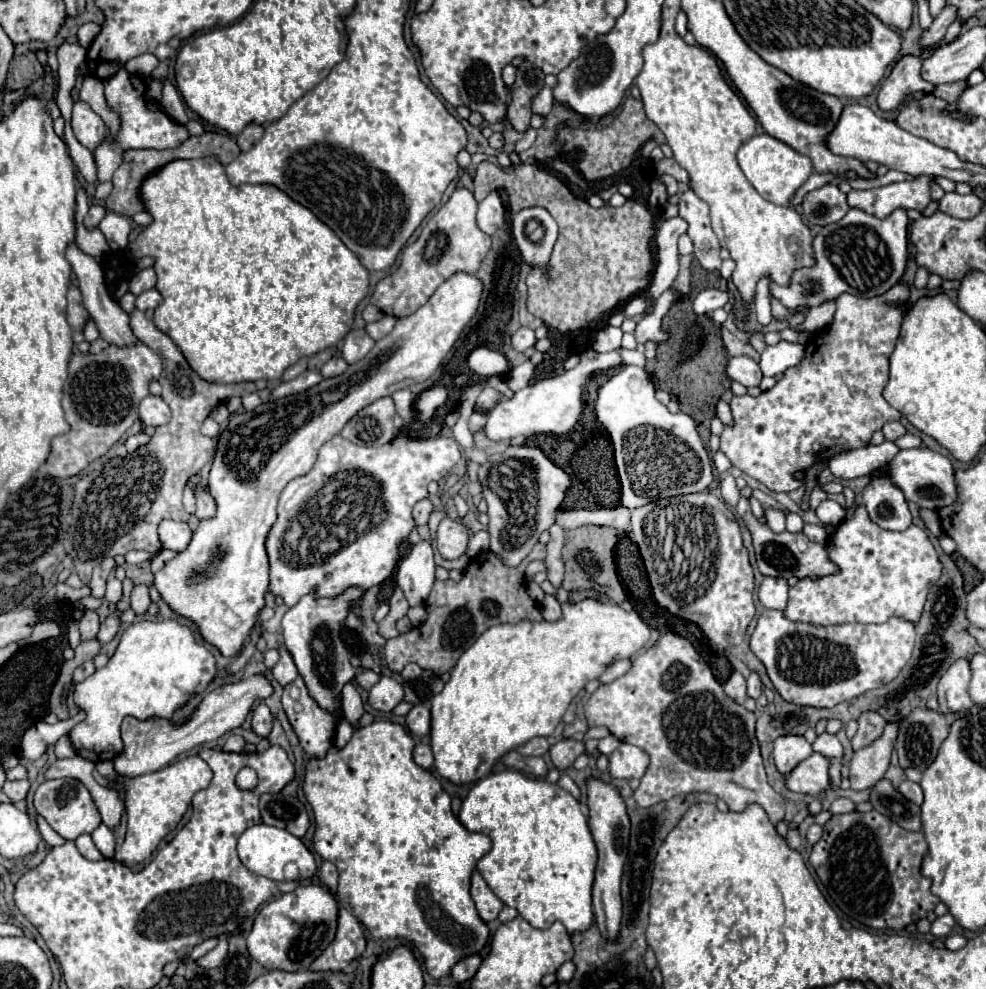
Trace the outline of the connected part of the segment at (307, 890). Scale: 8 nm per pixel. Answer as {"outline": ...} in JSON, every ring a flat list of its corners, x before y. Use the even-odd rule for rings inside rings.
{"outline":[[319,882,301,884,293,892,281,894,259,910,253,922,253,930,247,938,247,950,265,968,279,968,287,972,305,970,335,940,337,920,339,902,335,894]]}

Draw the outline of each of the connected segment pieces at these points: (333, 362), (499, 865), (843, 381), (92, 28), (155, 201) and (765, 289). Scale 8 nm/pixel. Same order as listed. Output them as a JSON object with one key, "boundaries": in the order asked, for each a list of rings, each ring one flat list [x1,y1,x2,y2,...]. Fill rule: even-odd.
{"boundaries":[[[333,356,331,360,327,360,323,366,321,366,321,376,323,378,331,378,331,376,339,376,339,374,343,374,345,370,347,370,347,362,341,358,341,356]],[[517,770,493,772,473,784,463,798,459,820,471,832,483,832,493,840,493,848,477,862,477,870,489,888,507,906,519,910,519,914,533,928,549,928,555,920,561,920,569,934,587,930,593,922,591,910,591,886,597,864,597,848,591,838,587,818,581,804,567,790,557,784,549,784,543,778,531,778]],[[903,282,873,298,841,294,837,298,837,310,831,324,807,342,805,356,797,366,785,370,783,378,759,396,745,394,731,398,733,424,723,426,721,432,721,452,731,460,731,464,773,492,793,492,803,486,803,480,795,478,795,474,803,474,813,464,829,460,841,452,865,448,875,430,881,430,887,422,899,420,901,412,885,402,881,390,887,384,889,356,895,348,895,340,899,338,899,324,907,300,909,286]],[[87,22,87,24,83,24,81,28,79,28,79,44,87,50,89,46,91,46,91,42,93,42,93,38,99,34,99,30,101,30,101,24,95,24,95,22]],[[205,156,197,160,173,160,143,178,139,196,145,204,145,210,151,214,153,222,143,228,143,232,137,236,133,244,127,246,129,256,151,256,155,258,155,272,157,272,157,290,163,296,163,304,155,310,155,326,173,338,173,342,179,346,191,368,207,382,217,384,233,384,233,382,255,382,259,378,265,380,277,380,283,376,283,372,293,366,301,356,317,354,339,340,345,338,353,324,353,314,357,304,365,298,369,292,369,272,363,268,359,258,337,238,337,234,323,224,311,210,301,206,299,202,291,200,283,190,271,184,241,184,231,186,227,180,227,174,223,170,223,164,217,156]],[[763,276,757,284,757,294,755,294,755,310,757,310,757,320,765,326,771,322,771,302,769,302,769,276]]]}

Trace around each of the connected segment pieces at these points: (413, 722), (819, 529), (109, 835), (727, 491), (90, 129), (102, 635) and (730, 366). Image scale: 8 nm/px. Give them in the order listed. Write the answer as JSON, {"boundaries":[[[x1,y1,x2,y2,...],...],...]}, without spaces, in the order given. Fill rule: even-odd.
{"boundaries":[[[423,704,419,706,413,706,413,710,407,714,407,720,405,720,407,728,411,734,415,736,425,736,431,732,431,710]],[[805,524,803,532,805,532,805,534,807,534,811,540,815,540,815,542,825,542,825,540,827,540,827,532,825,532,825,528,823,528,823,526]],[[101,824,101,826,91,834,91,838,93,838,97,850,99,850,105,858,113,858,113,854,115,854,115,836,113,836,113,832,111,832,105,824]],[[727,474,721,482,721,496,729,506,735,506,739,500,739,488,735,484,735,478,731,474]],[[81,100,73,106,73,120,71,120,75,138,87,146,89,150,95,150,105,140,105,122,99,114,95,114,87,104]],[[109,616,109,618,101,624,99,634,97,634,97,640,99,640,101,644,107,644,107,642,113,640,113,636,117,634,117,630,119,630,119,618,117,618,117,616]],[[735,356,735,358,729,358,727,362,727,376,731,380,737,380,741,382,743,386,759,386,763,374,761,374,761,368,759,368,759,362,753,360,751,356]]]}

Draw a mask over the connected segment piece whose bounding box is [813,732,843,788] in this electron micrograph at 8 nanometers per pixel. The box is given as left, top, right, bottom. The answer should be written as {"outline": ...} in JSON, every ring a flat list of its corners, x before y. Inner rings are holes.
{"outline":[[819,734,817,740,813,742,813,750,823,754,823,756,829,756,833,760,831,764,831,786,839,786,841,782,841,776,839,776,839,768,841,768,841,758,843,758,843,746,839,744,837,736,835,734]]}

